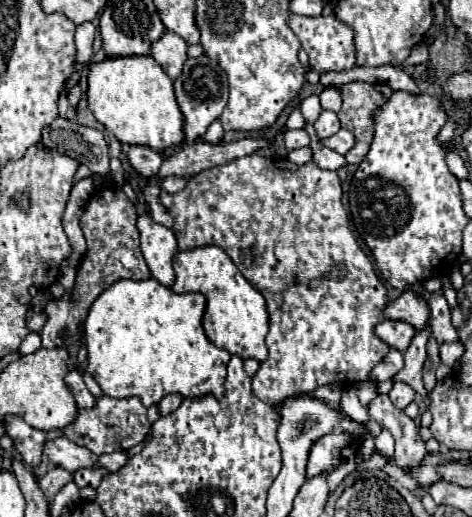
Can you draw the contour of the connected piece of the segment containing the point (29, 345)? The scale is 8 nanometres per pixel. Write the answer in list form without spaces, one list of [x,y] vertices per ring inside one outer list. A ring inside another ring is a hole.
[[[31,332],[31,334],[21,342],[17,354],[19,354],[19,356],[27,356],[27,354],[33,354],[37,348],[41,348],[41,336]]]

